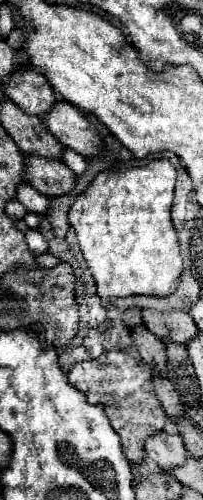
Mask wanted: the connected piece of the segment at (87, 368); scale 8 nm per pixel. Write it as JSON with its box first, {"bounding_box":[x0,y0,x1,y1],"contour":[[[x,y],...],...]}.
{"bounding_box":[69,351,167,463],"contour":[[[107,351],[97,359],[81,361],[69,371],[69,381],[73,387],[83,391],[89,403],[103,403],[107,417],[115,433],[121,439],[121,447],[125,457],[131,463],[139,463],[143,459],[143,443],[151,433],[157,433],[165,427],[167,415],[161,403],[157,401],[151,387],[151,367],[143,361],[133,359],[125,351]]]}

